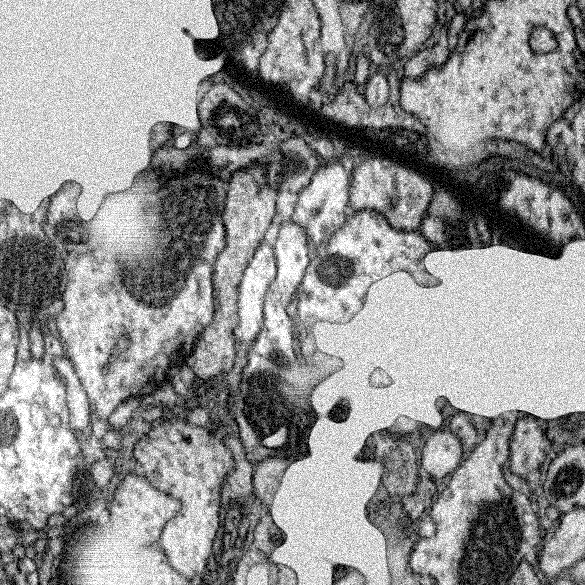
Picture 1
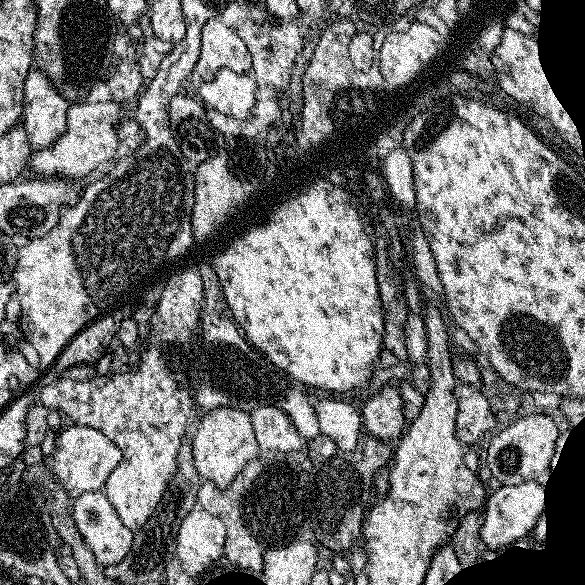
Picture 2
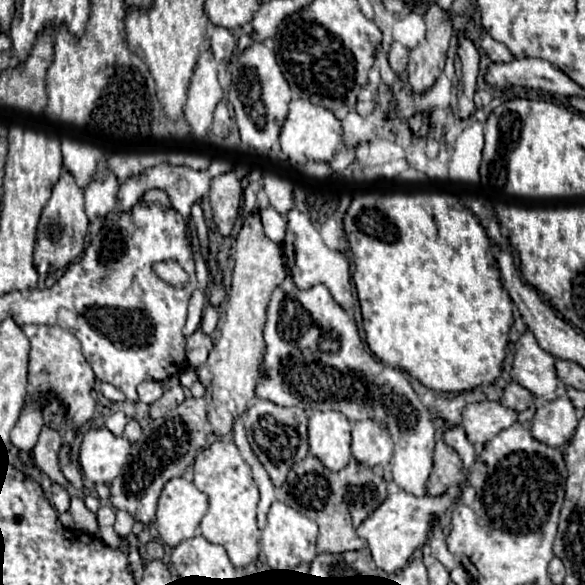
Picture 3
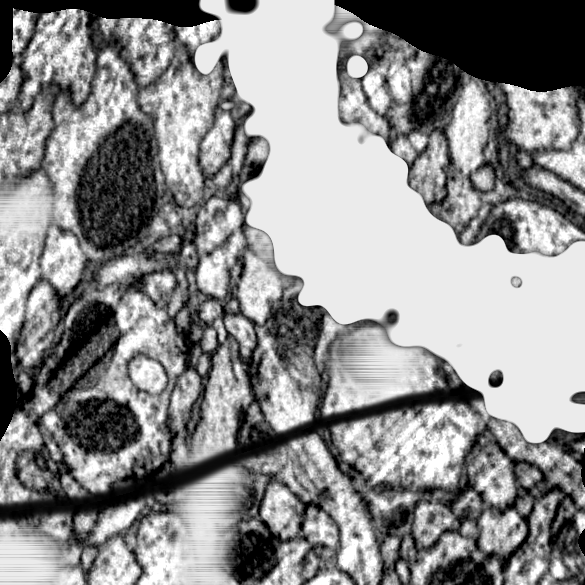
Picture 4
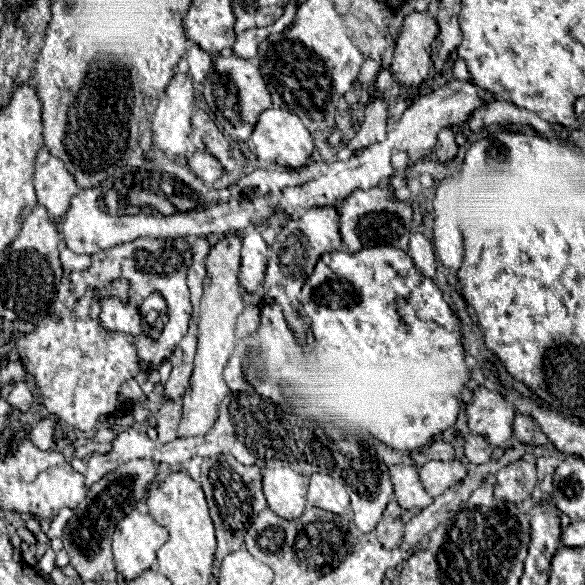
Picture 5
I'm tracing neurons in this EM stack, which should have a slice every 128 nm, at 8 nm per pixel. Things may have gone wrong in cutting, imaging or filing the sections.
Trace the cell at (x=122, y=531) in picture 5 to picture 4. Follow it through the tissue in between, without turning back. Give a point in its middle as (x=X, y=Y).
(x=115, y=574)

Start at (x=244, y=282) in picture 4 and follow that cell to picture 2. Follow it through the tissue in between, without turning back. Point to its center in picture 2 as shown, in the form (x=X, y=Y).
(x=146, y=410)

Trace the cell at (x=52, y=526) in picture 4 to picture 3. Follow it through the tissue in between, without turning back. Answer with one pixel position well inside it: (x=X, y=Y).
(x=102, y=455)

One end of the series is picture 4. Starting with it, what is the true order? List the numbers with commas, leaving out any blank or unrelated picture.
4, 3, 5, 1, 2

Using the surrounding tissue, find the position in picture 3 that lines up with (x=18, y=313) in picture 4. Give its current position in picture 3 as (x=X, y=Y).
(x=40, y=233)

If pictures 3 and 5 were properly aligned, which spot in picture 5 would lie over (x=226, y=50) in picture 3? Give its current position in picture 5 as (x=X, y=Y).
(x=209, y=67)

